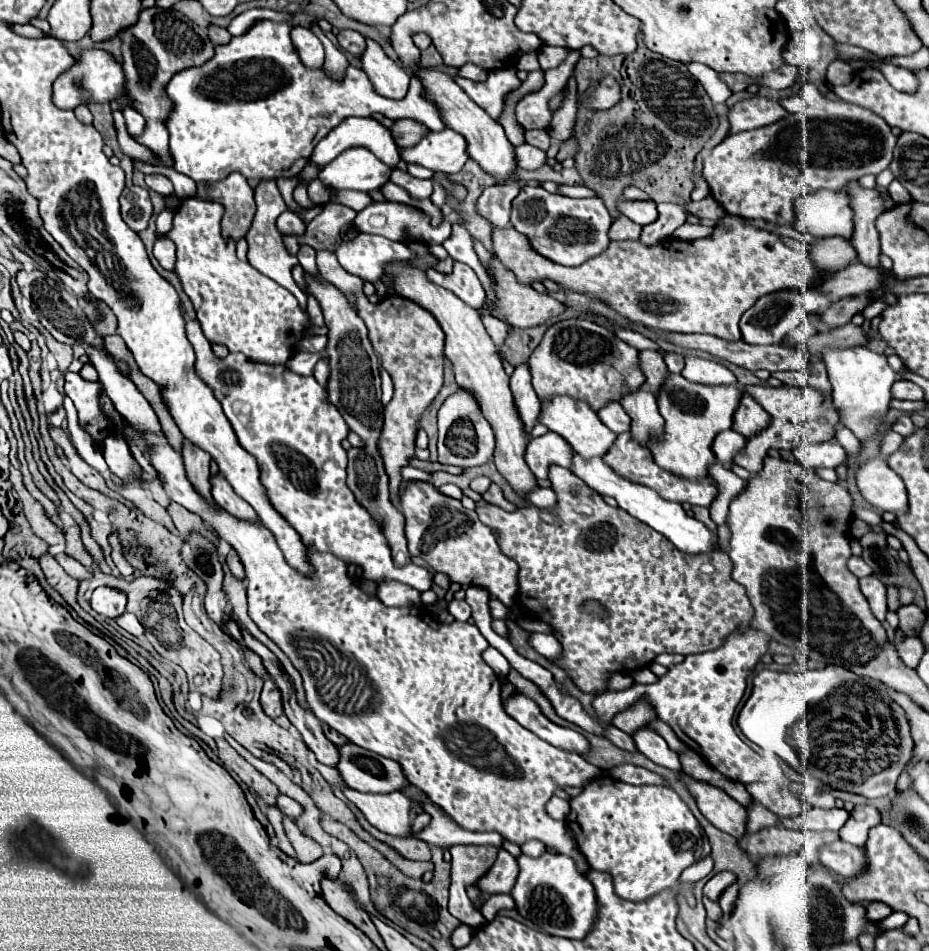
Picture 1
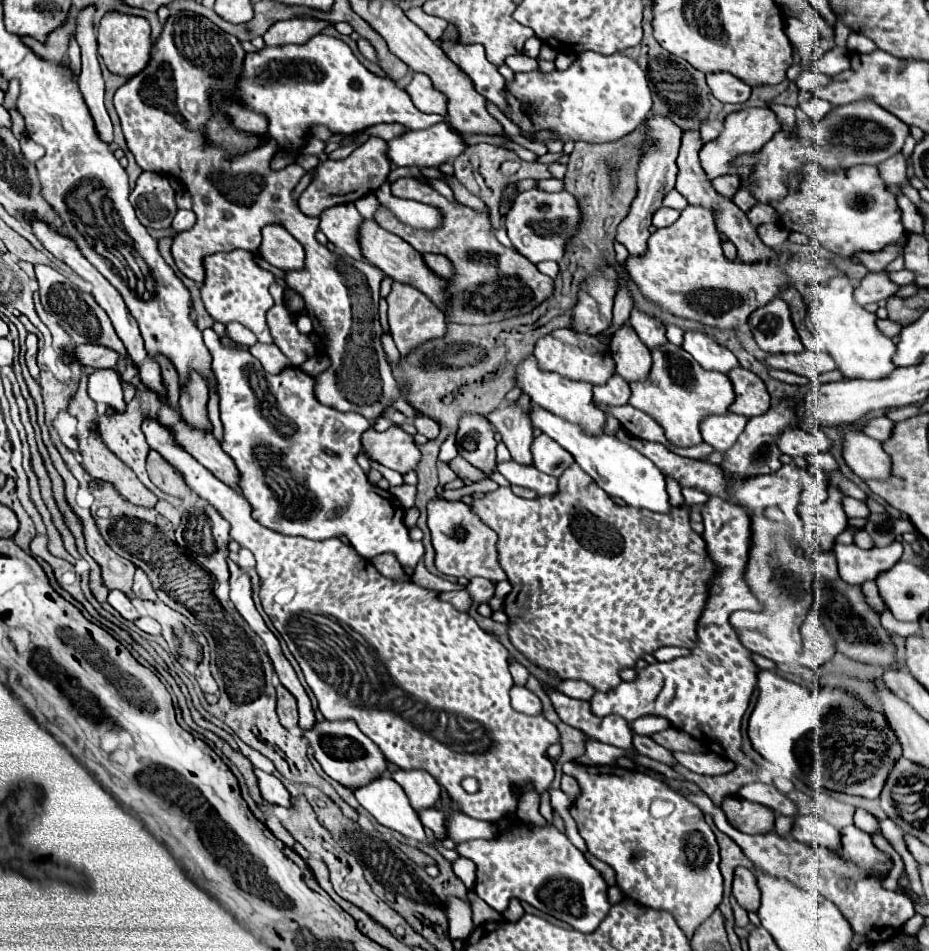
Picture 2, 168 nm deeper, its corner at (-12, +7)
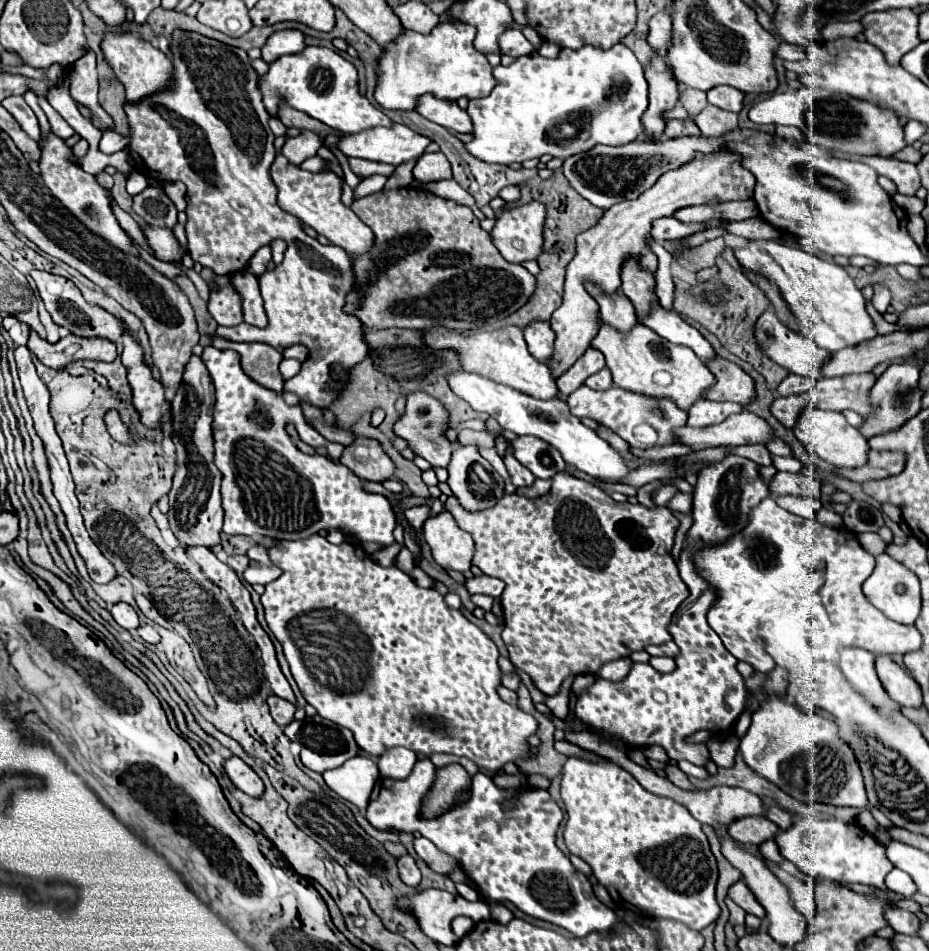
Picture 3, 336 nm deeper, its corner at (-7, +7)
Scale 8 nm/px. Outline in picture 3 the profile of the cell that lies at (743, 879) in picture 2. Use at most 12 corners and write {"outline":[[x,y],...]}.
{"outline":[[742,880],[728,890],[740,908],[764,918],[764,908],[756,902]]}

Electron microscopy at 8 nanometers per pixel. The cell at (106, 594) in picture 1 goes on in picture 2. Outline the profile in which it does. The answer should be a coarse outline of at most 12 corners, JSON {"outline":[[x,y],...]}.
{"outline":[[109,590],[107,602],[125,618],[139,612],[121,590]]}

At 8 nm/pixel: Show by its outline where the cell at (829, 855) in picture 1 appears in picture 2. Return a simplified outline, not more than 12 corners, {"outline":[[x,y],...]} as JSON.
{"outline":[[795,816],[793,838],[829,850],[841,832],[817,816]]}

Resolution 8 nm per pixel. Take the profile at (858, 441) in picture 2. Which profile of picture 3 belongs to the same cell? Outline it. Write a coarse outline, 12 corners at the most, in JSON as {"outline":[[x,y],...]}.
{"outline":[[806,406],[794,436],[834,466],[862,466],[870,446],[842,412]]}

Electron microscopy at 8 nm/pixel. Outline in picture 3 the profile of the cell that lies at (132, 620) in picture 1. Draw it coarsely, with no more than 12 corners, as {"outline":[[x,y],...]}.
{"outline":[[144,624],[136,632],[144,642],[158,644],[160,634],[154,626]]}

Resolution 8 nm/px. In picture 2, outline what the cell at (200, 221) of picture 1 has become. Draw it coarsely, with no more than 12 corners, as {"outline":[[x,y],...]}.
{"outline":[[241,248],[205,256],[213,320],[273,344],[275,276]]}

